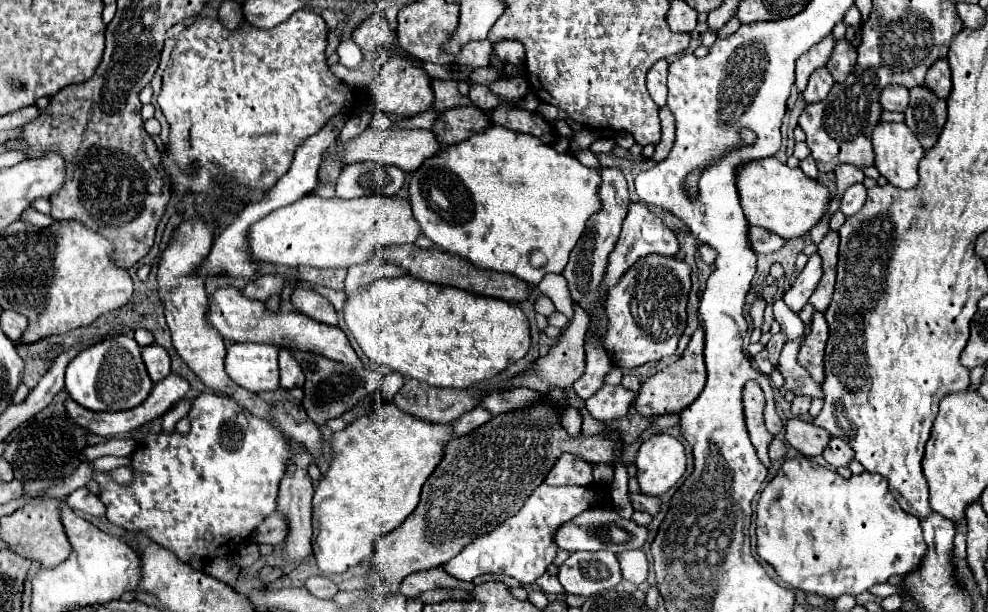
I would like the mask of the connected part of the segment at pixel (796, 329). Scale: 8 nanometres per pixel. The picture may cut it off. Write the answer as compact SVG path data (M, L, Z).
M782 299L774 301L774 319L780 323L782 333L786 335L786 341L796 341L806 335L806 325L798 317L798 313L788 309L788 305Z

